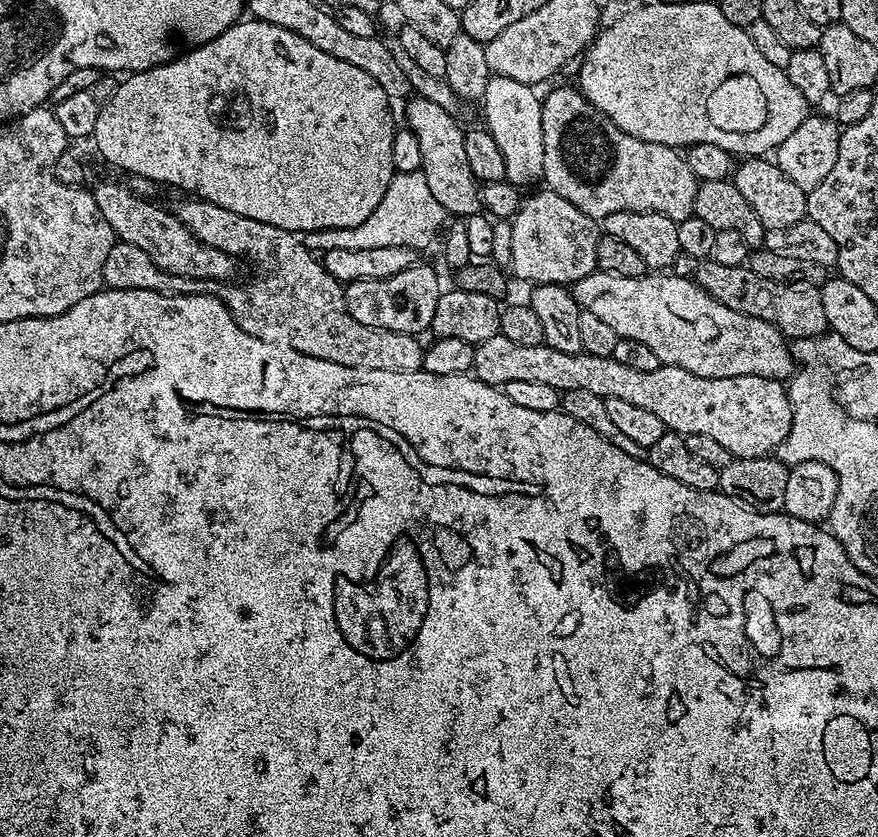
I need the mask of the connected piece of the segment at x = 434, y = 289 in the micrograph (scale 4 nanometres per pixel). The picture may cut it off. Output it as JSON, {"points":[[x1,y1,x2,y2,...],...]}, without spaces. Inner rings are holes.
{"points":[[417,262,402,270,402,274,393,274,391,278,349,284,345,287,344,297,346,310,354,322,362,322,362,326,421,334,427,333,432,327,434,306,438,306,441,291,442,285,435,270,428,264]]}

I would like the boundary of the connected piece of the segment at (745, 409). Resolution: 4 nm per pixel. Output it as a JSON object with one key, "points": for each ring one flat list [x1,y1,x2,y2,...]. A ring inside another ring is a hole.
{"points":[[502,335,486,338,486,342,475,345,471,375,497,386,506,382,543,382,545,386,554,386,562,394,570,390,590,390,590,394,598,394,604,398,622,398,625,402,656,415,667,431,679,432,683,437,690,434,710,434,710,438,726,446,726,450,730,450,734,458,758,458,775,453,786,434,790,434,792,425,792,403,788,397,788,389,778,380,757,376,702,378,690,374,690,370,682,370,669,364,661,364,658,370,633,370,631,366,622,366,622,362,614,362,612,355,595,356,583,350,563,352,554,350,546,343,518,346,518,342,510,342,510,338]]}

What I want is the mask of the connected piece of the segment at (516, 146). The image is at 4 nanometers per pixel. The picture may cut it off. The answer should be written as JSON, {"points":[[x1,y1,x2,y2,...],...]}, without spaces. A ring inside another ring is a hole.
{"points":[[495,74,489,75,482,107,484,107,483,127,494,138,504,163,504,179,517,186,539,181,544,174,544,147,542,146,542,103,535,96,533,85,514,82]]}

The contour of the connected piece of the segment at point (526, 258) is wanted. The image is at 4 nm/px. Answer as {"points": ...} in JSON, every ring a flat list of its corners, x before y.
{"points":[[543,190,533,196,525,195,520,202,520,208,511,218,510,230,510,272,513,277,520,280,529,280,529,285,537,284,563,284,571,286,586,278,591,272,597,271,596,258,598,256,598,242,602,235,597,221,592,217,582,214,574,202,566,202,554,191]]}

